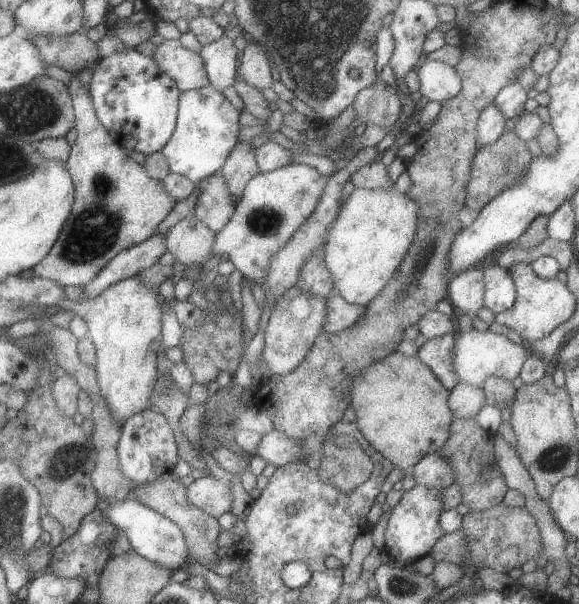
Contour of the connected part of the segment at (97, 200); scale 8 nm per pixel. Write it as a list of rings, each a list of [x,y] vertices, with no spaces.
[[[70,74],[68,94],[71,98],[77,138],[70,146],[70,152],[64,164],[72,179],[74,204],[53,247],[40,262],[36,263],[36,266],[33,266],[31,273],[33,277],[55,282],[59,287],[83,287],[115,254],[148,240],[154,234],[157,224],[172,210],[175,202],[165,194],[160,181],[151,179],[142,166],[127,157],[129,152],[113,142],[107,130],[95,117],[86,86],[80,84],[77,74]]]

